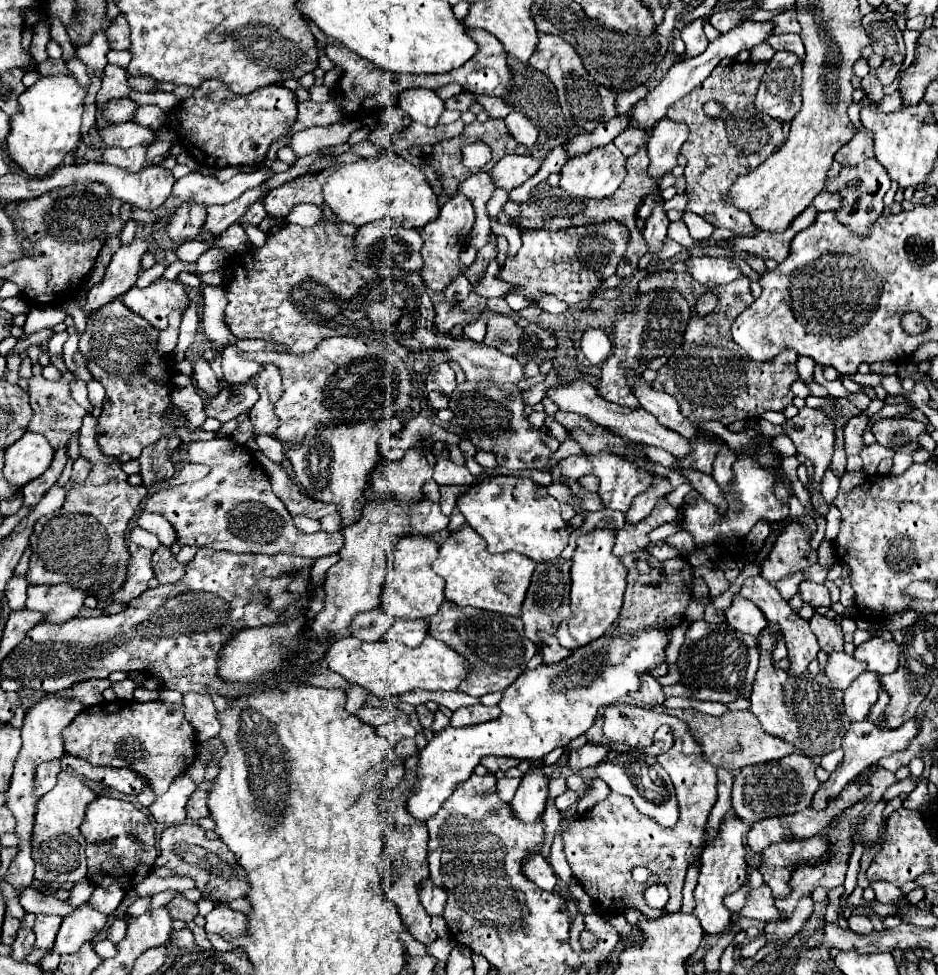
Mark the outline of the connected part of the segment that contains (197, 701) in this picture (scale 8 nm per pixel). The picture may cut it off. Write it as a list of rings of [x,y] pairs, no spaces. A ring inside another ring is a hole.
[[[198,693],[184,695],[182,705],[186,711],[186,719],[196,729],[196,735],[200,741],[206,741],[206,739],[218,735],[220,721],[216,717],[216,709],[212,705],[210,695],[198,695]]]

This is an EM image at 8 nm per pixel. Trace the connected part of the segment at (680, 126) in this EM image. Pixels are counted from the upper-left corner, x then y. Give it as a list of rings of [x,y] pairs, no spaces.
[[[668,117],[656,123],[656,127],[650,133],[650,143],[648,143],[648,155],[650,155],[648,173],[654,179],[658,179],[660,175],[676,167],[676,157],[686,137],[688,137],[686,123],[676,123]]]

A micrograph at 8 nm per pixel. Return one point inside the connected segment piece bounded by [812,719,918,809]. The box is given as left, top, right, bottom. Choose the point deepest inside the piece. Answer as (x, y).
(864, 743)

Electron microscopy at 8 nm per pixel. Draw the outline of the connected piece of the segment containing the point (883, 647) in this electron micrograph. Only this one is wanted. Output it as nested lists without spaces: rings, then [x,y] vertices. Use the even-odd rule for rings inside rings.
[[[874,637],[856,647],[854,659],[866,661],[868,671],[872,673],[894,673],[900,663],[900,645],[894,641],[882,641],[880,637]]]

